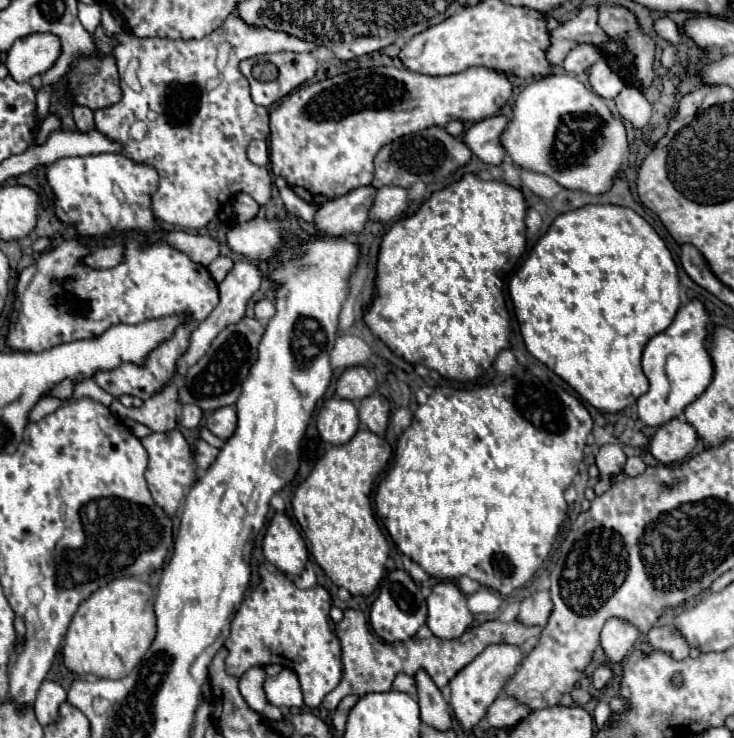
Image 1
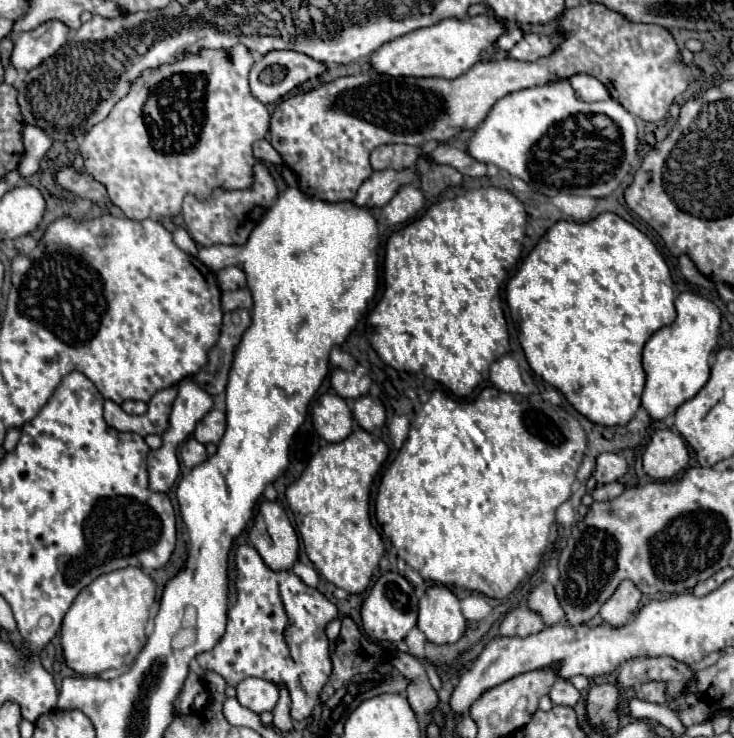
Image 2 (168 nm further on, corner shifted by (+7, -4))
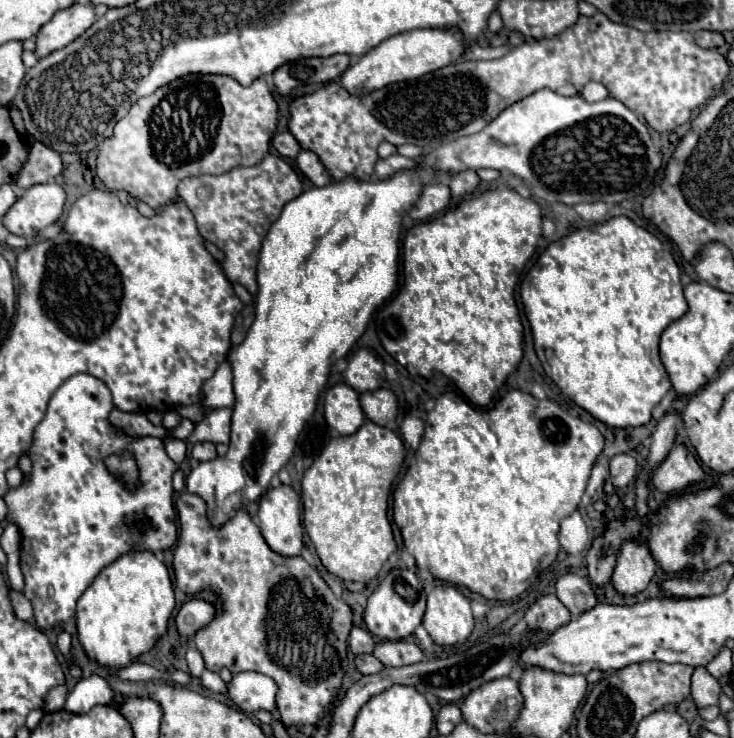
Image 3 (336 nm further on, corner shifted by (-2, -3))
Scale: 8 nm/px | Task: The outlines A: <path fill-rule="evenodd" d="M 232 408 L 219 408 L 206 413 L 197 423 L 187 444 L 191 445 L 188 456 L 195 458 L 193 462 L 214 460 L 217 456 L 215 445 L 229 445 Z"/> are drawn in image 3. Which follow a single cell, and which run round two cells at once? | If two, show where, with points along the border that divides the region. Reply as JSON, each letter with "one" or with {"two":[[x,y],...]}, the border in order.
{"A":{"two":[[215,444],[211,441],[197,441],[191,445]]}}

